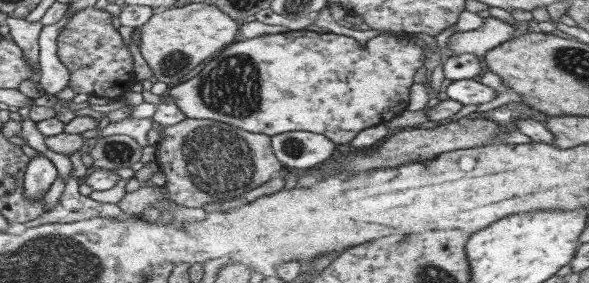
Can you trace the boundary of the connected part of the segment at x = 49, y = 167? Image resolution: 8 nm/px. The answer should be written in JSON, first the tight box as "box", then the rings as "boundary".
{"box":[23,154,57,202],"boundary":[[[44,154],[29,159],[23,181],[24,201],[34,202],[45,196],[57,180],[57,169]]]}

